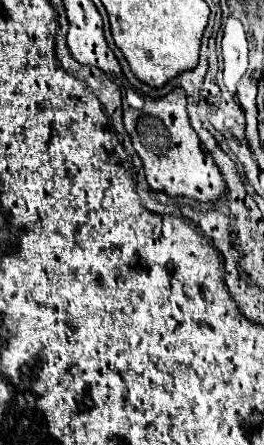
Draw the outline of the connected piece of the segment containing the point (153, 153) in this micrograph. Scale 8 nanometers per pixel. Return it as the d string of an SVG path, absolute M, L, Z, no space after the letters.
M175 87L171 93L159 99L147 99L143 109L123 105L123 121L127 133L131 135L133 147L143 161L151 189L163 191L171 197L193 197L197 201L213 201L225 193L225 185L215 161L207 151L201 149L199 137L189 125L183 87Z

